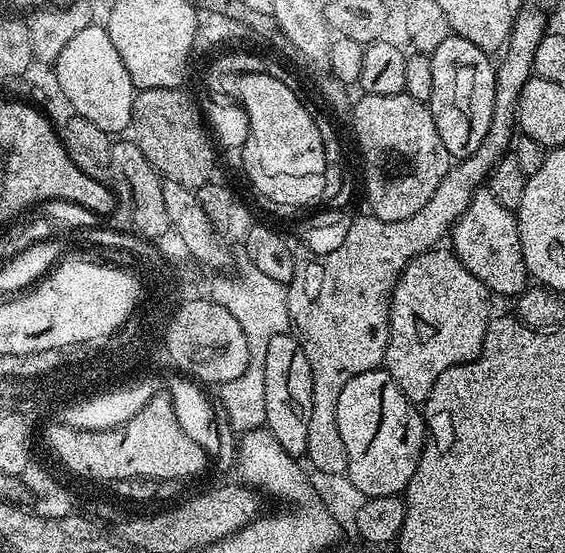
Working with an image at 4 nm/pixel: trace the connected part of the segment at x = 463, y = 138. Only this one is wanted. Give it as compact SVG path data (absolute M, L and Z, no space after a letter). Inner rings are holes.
M454 34L447 36L445 42L441 42L441 46L437 46L437 50L433 50L429 55L433 66L433 94L429 107L433 114L433 122L437 122L437 134L441 134L441 142L445 142L445 150L449 150L451 157L472 156L477 146L485 142L485 134L489 134L495 105L496 65L488 53L473 46L473 42L465 42L465 38Z

